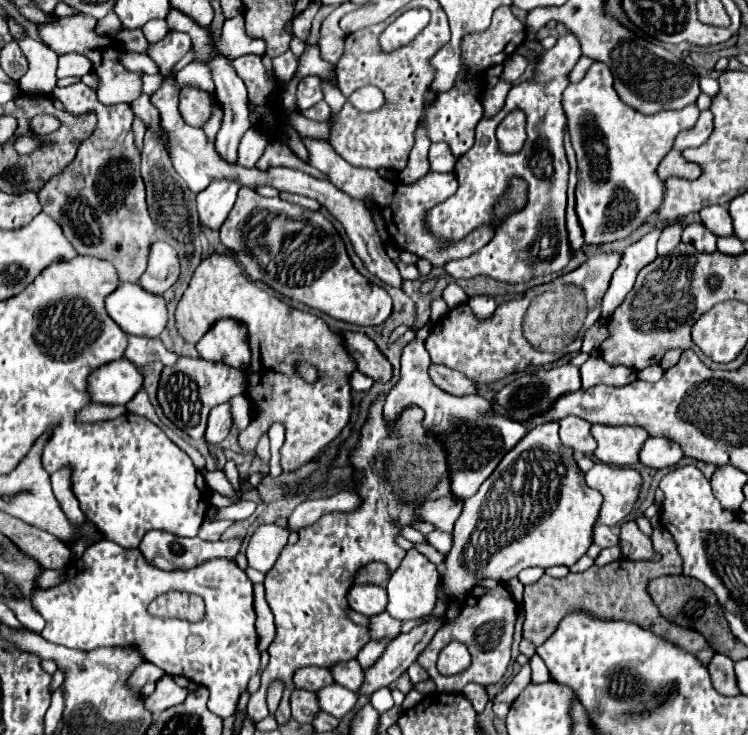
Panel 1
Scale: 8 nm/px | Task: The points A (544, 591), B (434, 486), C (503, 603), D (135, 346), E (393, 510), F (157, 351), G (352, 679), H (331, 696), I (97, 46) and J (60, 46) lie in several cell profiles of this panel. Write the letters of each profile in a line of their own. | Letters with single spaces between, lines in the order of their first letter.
A
B E
C
D F
G
H
I J

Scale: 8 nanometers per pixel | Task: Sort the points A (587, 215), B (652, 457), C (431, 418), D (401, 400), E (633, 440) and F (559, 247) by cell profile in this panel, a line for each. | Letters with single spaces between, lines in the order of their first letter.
A
B
C D
E
F

